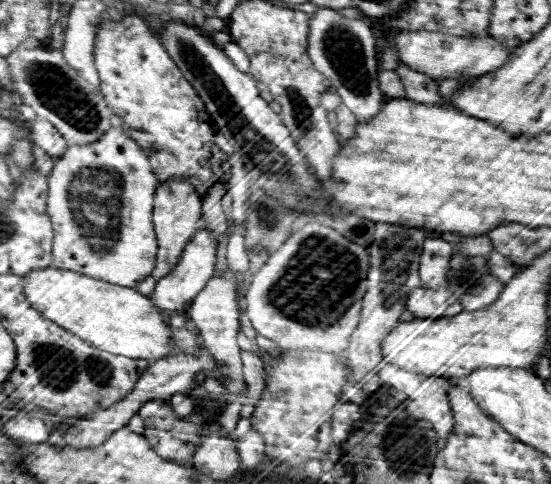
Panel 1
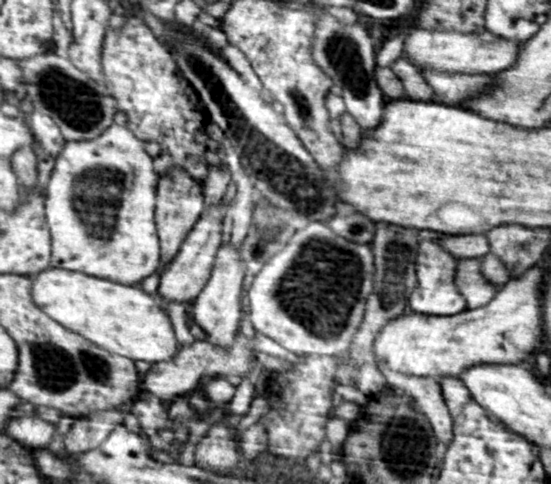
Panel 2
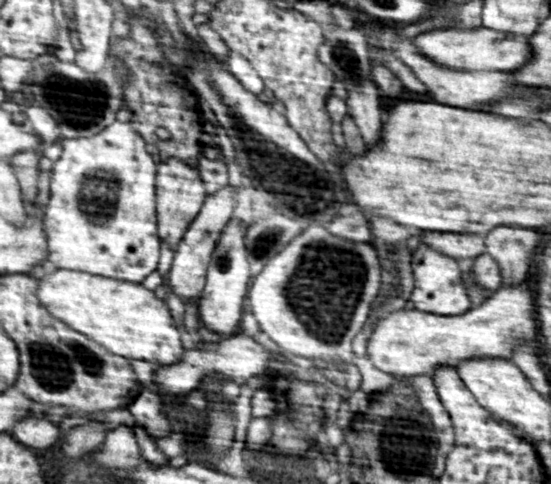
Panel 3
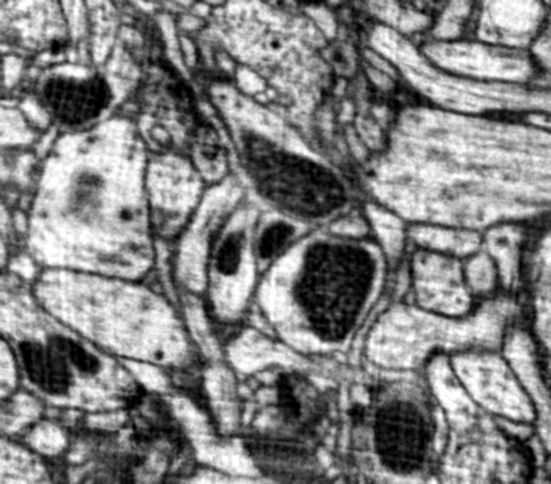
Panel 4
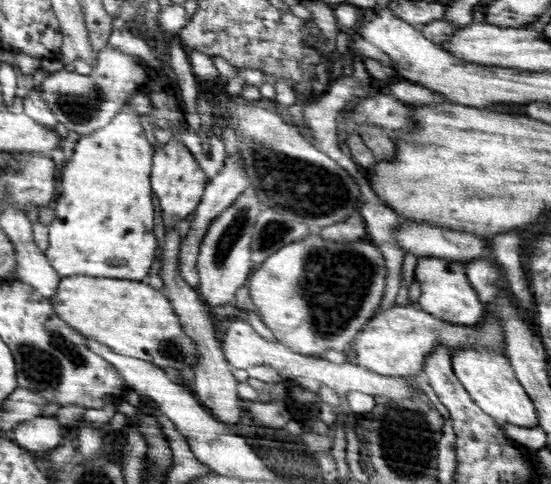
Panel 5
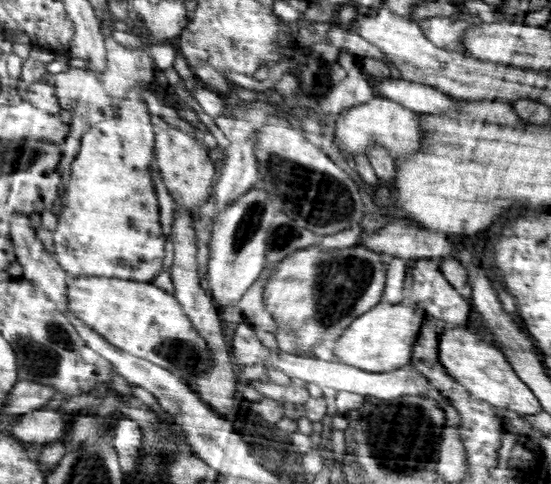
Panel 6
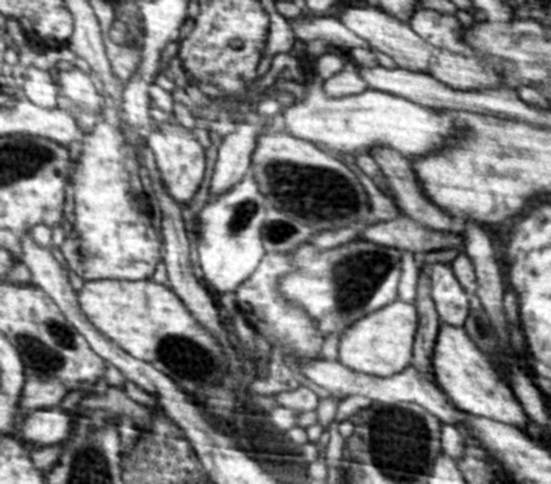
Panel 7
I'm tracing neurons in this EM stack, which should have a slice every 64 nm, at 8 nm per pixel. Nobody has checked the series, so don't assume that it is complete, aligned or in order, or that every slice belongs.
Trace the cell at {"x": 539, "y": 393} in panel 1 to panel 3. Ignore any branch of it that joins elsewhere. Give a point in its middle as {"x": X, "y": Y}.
{"x": 496, "y": 383}

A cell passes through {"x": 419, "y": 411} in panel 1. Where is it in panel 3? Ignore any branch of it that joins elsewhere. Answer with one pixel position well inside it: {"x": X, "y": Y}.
{"x": 425, "y": 386}

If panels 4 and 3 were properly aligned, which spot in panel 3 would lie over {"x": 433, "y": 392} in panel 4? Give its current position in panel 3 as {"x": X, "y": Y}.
{"x": 436, "y": 397}

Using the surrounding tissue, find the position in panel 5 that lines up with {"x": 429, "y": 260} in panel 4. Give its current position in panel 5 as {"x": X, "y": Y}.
{"x": 433, "y": 265}

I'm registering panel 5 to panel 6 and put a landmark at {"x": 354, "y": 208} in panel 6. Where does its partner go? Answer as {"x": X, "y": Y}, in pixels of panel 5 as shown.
{"x": 354, "y": 199}

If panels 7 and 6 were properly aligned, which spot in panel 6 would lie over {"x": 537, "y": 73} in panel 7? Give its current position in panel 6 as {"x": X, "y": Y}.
{"x": 543, "y": 77}

